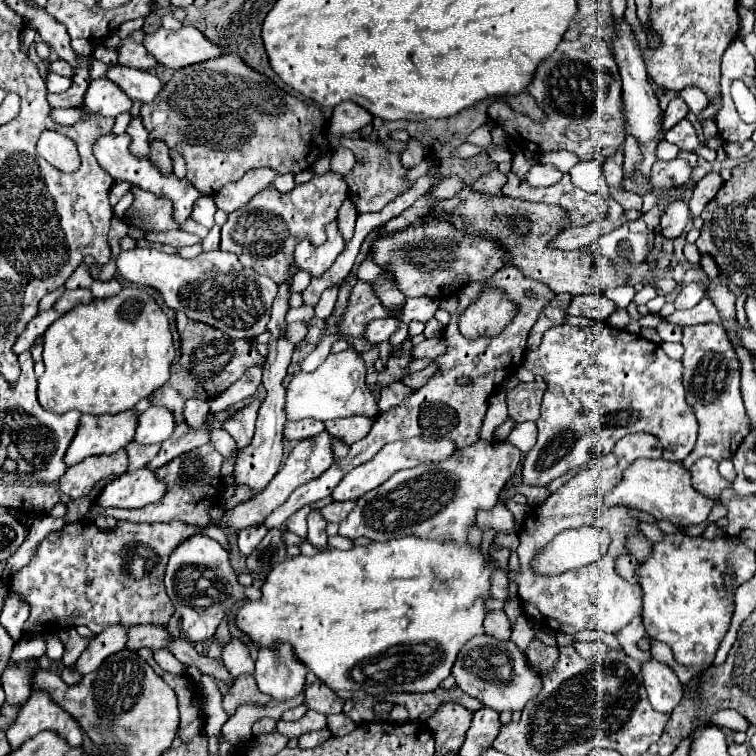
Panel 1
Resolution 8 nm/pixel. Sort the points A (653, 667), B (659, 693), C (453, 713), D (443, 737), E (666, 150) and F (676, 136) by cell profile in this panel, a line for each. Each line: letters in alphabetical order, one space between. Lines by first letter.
A B
C D
E
F

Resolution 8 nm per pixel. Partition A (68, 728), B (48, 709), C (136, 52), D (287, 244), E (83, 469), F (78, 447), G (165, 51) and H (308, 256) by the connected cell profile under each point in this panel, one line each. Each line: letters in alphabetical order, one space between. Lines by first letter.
A B
C
D
E
F
G
H

